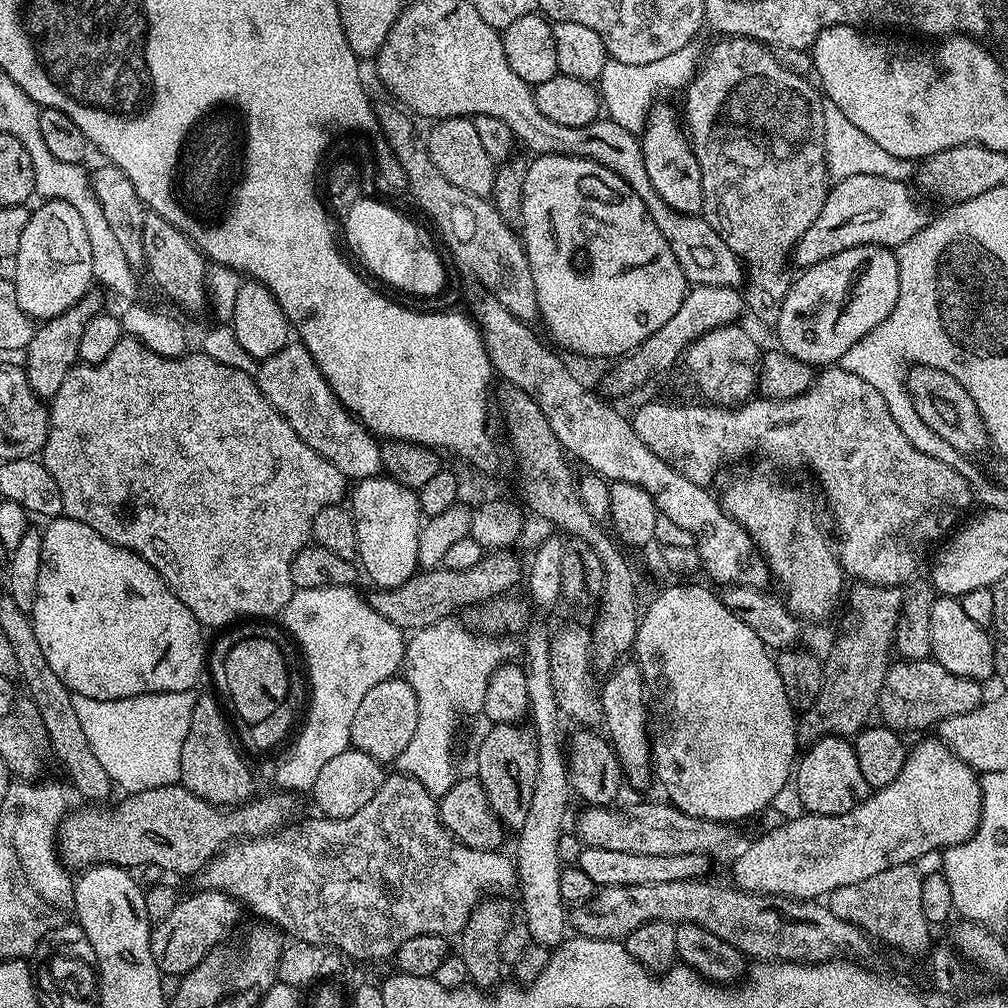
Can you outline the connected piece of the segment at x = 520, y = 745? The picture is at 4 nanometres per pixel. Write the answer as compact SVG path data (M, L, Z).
M498 724L489 729L476 752L474 776L486 790L490 806L500 823L509 829L519 830L530 809L535 778L538 775L539 754L536 738L527 727L524 729L524 726L515 724Z

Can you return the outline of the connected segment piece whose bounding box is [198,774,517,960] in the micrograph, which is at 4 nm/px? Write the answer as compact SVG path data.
M403 774L385 775L382 786L378 786L378 794L358 810L358 814L350 814L345 820L329 820L327 818L315 818L309 824L296 824L285 827L279 832L273 832L271 836L257 836L245 838L239 842L228 845L224 851L218 853L209 864L198 873L199 887L209 892L224 892L232 896L241 905L253 908L260 915L261 921L275 926L281 933L287 934L292 940L301 940L311 944L325 944L338 949L345 957L356 960L384 960L395 957L398 946L410 938L418 938L418 934L438 934L439 936L455 937L466 926L470 914L476 909L477 904L489 894L499 893L500 888L508 888L517 883L517 871L513 857L503 856L503 851L493 850L483 852L474 850L463 844L461 840L455 840L446 830L446 826L440 820L440 805L437 797L433 796L426 786L414 777Z

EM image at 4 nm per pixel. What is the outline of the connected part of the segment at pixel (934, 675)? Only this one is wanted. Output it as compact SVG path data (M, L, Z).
M934 659L902 660L889 663L886 682L882 682L882 694L878 705L878 716L883 723L901 733L916 732L919 728L935 729L946 718L958 714L970 714L978 705L984 703L985 685L958 674L950 674L946 666Z

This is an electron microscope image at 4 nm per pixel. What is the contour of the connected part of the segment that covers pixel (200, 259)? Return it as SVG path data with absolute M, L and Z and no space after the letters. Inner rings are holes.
M148 212L142 226L142 246L144 247L144 264L152 275L152 280L173 300L181 304L188 312L196 312L206 304L206 277L210 268L206 257L196 245L189 240L166 218Z

